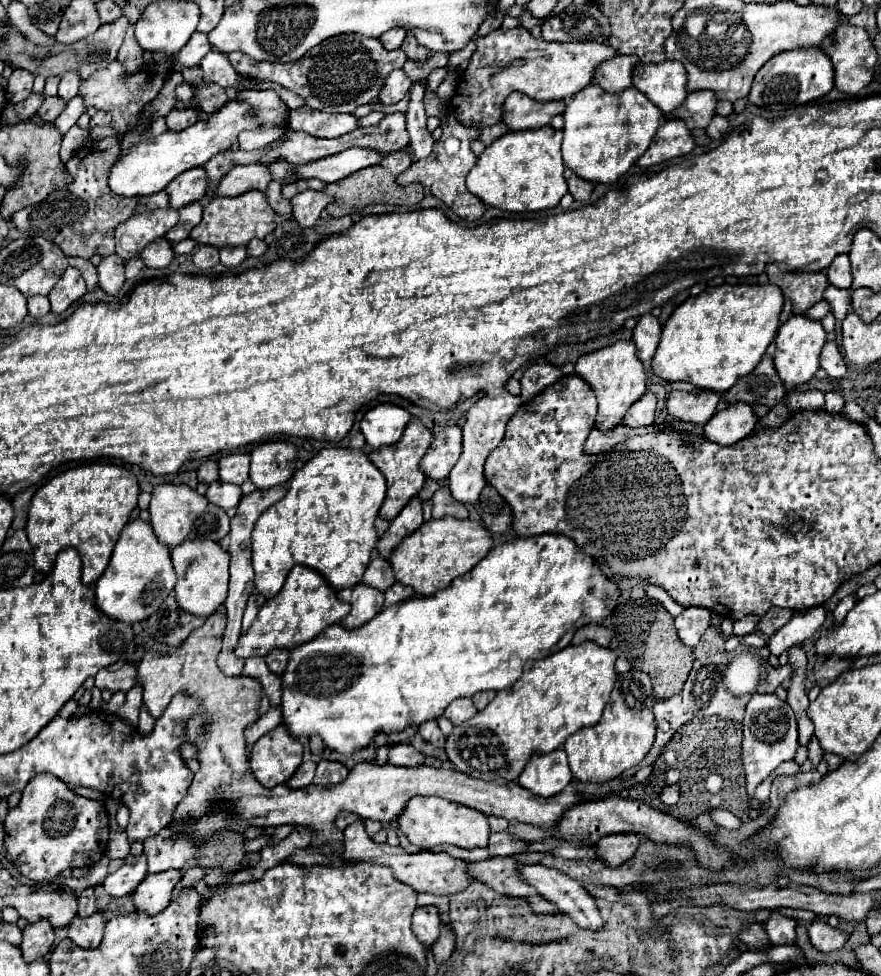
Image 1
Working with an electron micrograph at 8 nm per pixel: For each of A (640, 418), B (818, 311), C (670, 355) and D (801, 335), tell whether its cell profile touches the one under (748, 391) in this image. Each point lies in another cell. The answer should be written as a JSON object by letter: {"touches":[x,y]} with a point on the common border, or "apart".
{"A":"apart","B":"apart","C":{"touches":[745,375]},"D":{"touches":[779,377]}}

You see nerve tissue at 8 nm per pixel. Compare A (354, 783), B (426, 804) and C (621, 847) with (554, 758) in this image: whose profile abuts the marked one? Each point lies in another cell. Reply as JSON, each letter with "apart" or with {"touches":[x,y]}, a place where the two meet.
{"A":{"touches":[538,794]},"B":"apart","C":"apart"}

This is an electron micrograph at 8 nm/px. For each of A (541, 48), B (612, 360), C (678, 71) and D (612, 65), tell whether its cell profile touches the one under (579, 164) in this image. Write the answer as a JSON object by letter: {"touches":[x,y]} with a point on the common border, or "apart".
{"A":{"touches":[578,90]},"B":"apart","C":{"touches":[648,98]},"D":{"touches":[610,92]}}

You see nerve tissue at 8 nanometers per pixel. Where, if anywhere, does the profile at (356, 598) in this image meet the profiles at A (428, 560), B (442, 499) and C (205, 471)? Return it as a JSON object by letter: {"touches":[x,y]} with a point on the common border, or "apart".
{"A":"apart","B":"apart","C":"apart"}

